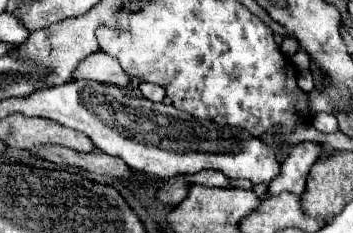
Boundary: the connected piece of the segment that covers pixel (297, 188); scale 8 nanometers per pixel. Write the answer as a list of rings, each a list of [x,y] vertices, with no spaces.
[[[315,142],[295,144],[291,150],[291,156],[281,164],[279,176],[269,184],[269,190],[267,190],[269,196],[277,196],[281,192],[293,192],[293,194],[304,192],[307,172],[319,158],[322,147]]]

